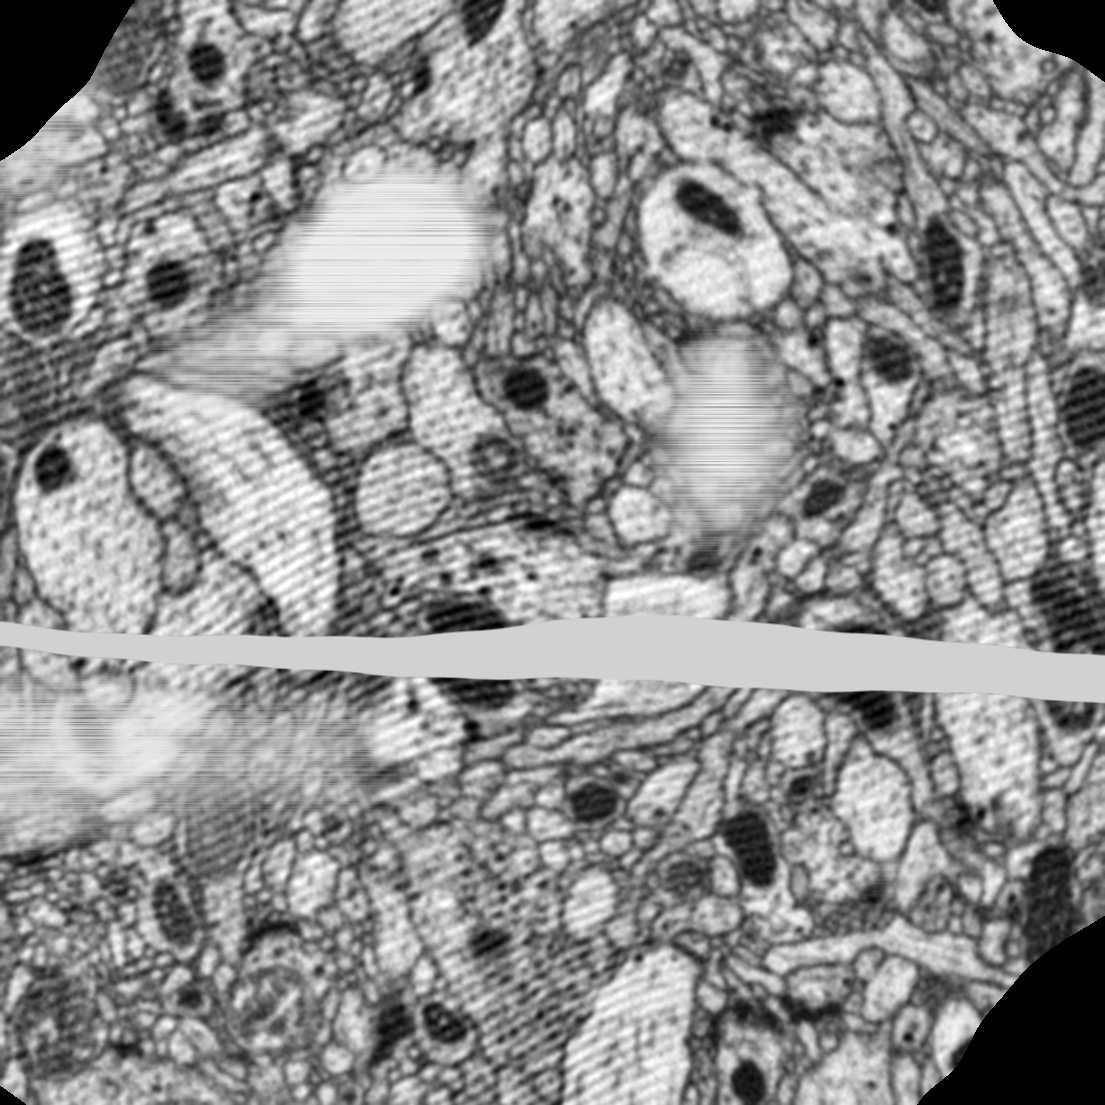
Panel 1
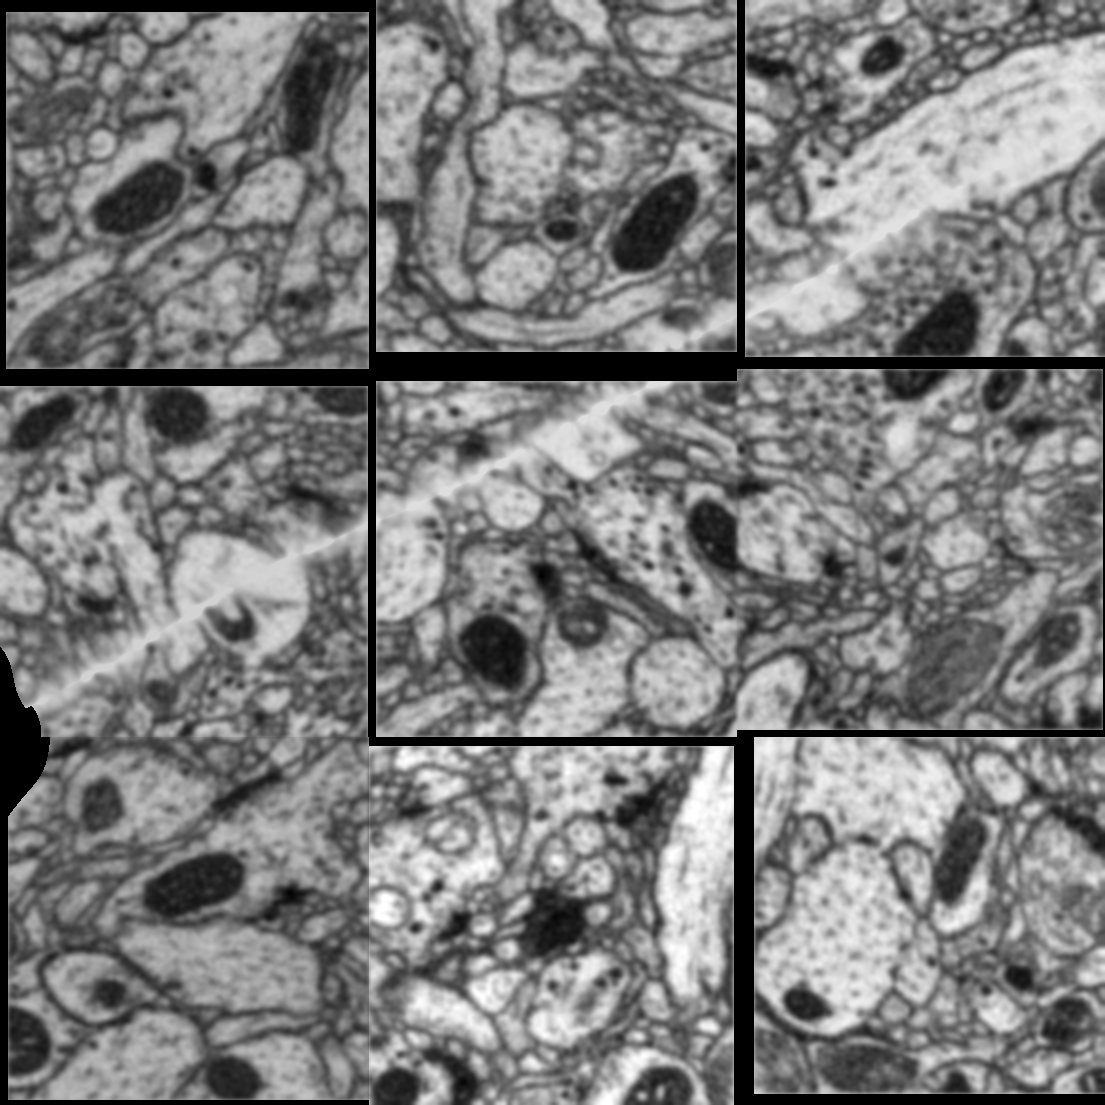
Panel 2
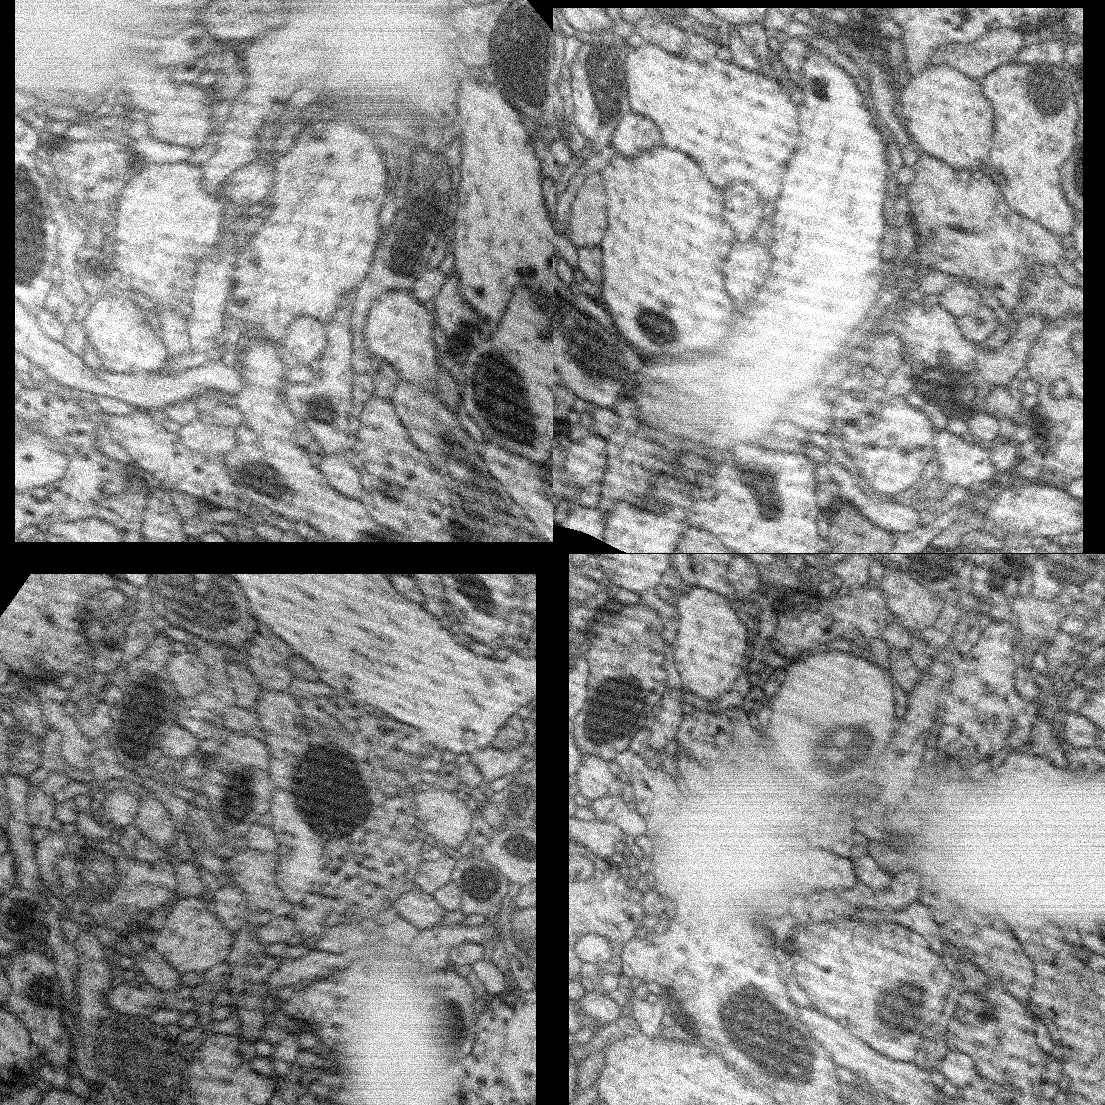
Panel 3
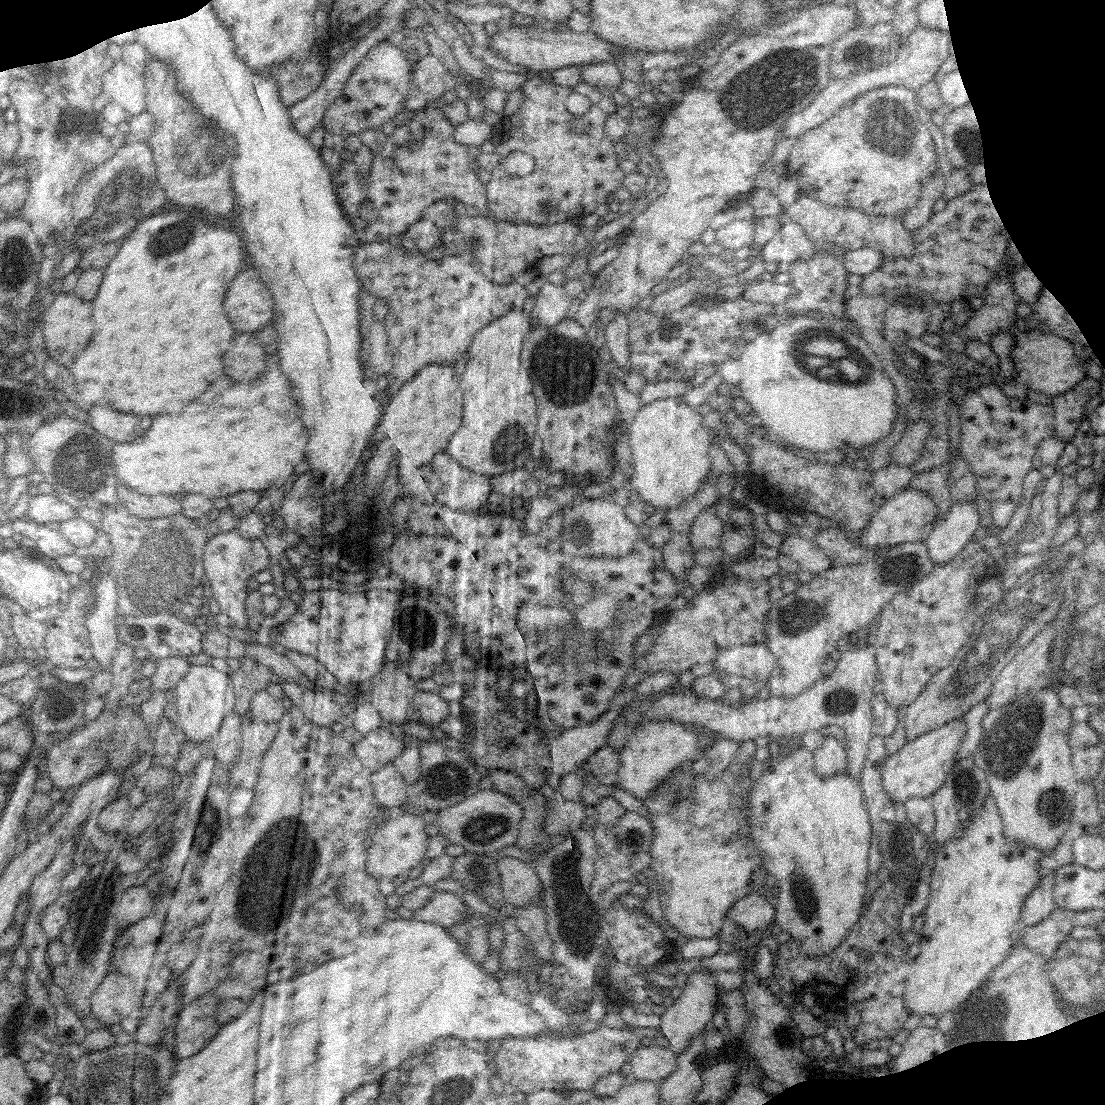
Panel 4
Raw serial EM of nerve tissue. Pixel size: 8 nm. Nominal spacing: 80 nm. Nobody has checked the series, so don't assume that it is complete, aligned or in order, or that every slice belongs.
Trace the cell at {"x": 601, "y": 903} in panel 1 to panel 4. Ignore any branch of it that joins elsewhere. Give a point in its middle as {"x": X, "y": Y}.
{"x": 398, "y": 847}

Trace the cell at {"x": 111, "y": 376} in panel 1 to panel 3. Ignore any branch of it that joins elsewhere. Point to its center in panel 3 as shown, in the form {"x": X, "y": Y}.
{"x": 807, "y": 411}

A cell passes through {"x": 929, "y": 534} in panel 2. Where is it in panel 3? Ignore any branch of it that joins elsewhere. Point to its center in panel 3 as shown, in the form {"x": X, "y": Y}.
{"x": 195, "y": 944}

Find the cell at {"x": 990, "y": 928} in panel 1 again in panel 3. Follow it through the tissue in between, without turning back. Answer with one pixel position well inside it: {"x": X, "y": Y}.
{"x": 246, "y": 20}

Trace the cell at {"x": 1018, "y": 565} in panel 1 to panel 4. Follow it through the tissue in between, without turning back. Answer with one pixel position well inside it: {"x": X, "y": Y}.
{"x": 919, "y": 768}

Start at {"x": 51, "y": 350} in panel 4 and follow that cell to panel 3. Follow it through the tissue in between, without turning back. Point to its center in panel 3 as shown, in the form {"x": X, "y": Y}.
{"x": 589, "y": 211}

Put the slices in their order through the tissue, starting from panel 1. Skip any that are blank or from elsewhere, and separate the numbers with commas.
1, 2, 3, 4

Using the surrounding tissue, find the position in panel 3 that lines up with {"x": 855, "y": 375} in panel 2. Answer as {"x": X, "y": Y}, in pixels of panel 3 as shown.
{"x": 376, "y": 839}

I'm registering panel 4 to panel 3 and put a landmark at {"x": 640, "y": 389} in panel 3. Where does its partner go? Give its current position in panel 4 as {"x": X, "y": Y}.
{"x": 171, "y": 168}

